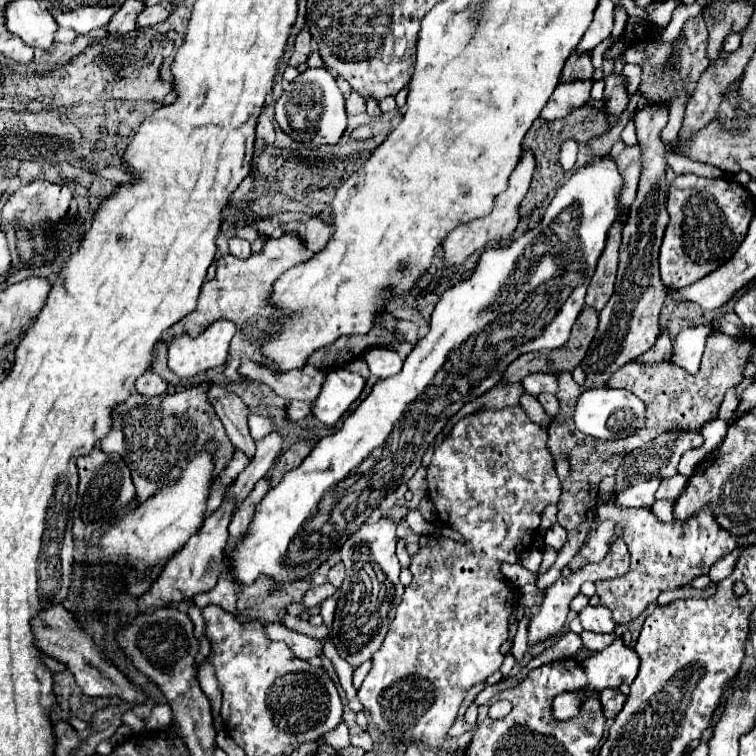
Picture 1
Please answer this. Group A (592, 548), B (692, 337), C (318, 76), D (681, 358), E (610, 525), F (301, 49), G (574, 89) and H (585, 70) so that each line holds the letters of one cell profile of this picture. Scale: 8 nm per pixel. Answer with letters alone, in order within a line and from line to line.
A E
B D
C
F
G
H

